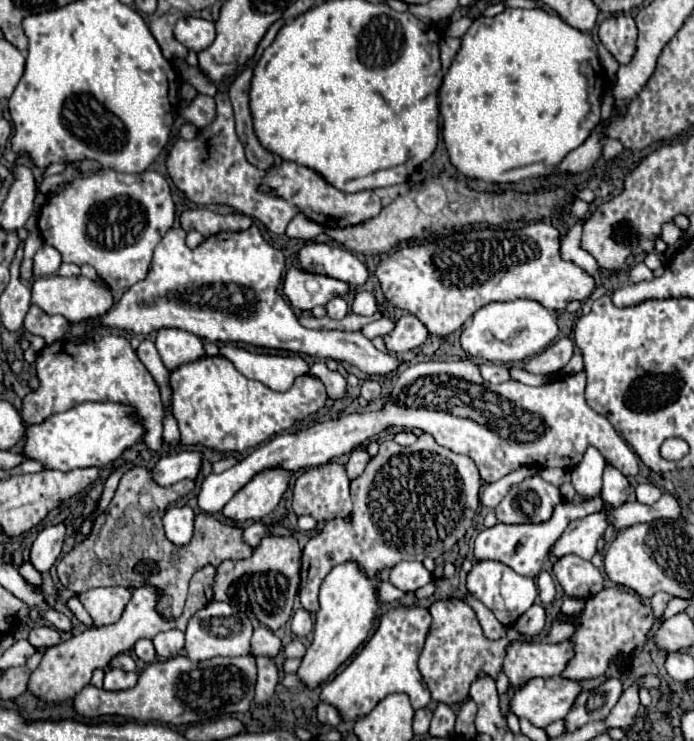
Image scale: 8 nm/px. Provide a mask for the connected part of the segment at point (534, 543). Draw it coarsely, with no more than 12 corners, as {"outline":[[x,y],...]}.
{"outline":[[601,495],[563,501],[543,523],[497,523],[475,557],[537,577],[569,521],[603,511]]}

